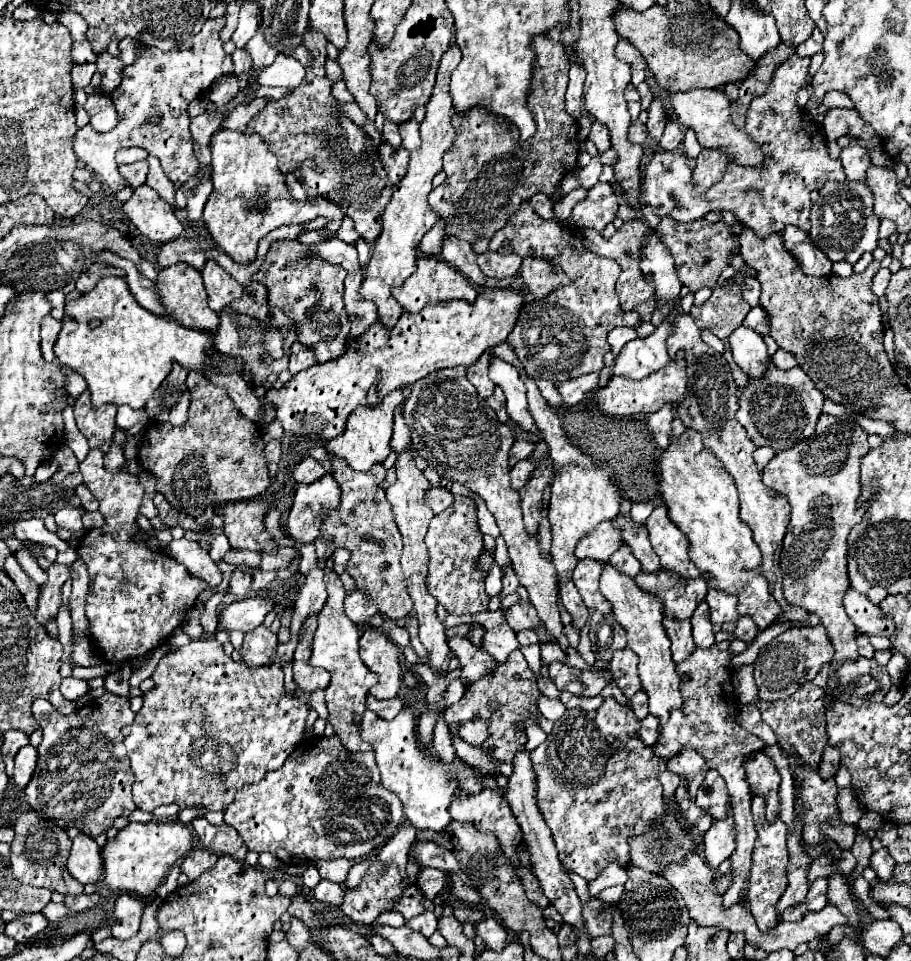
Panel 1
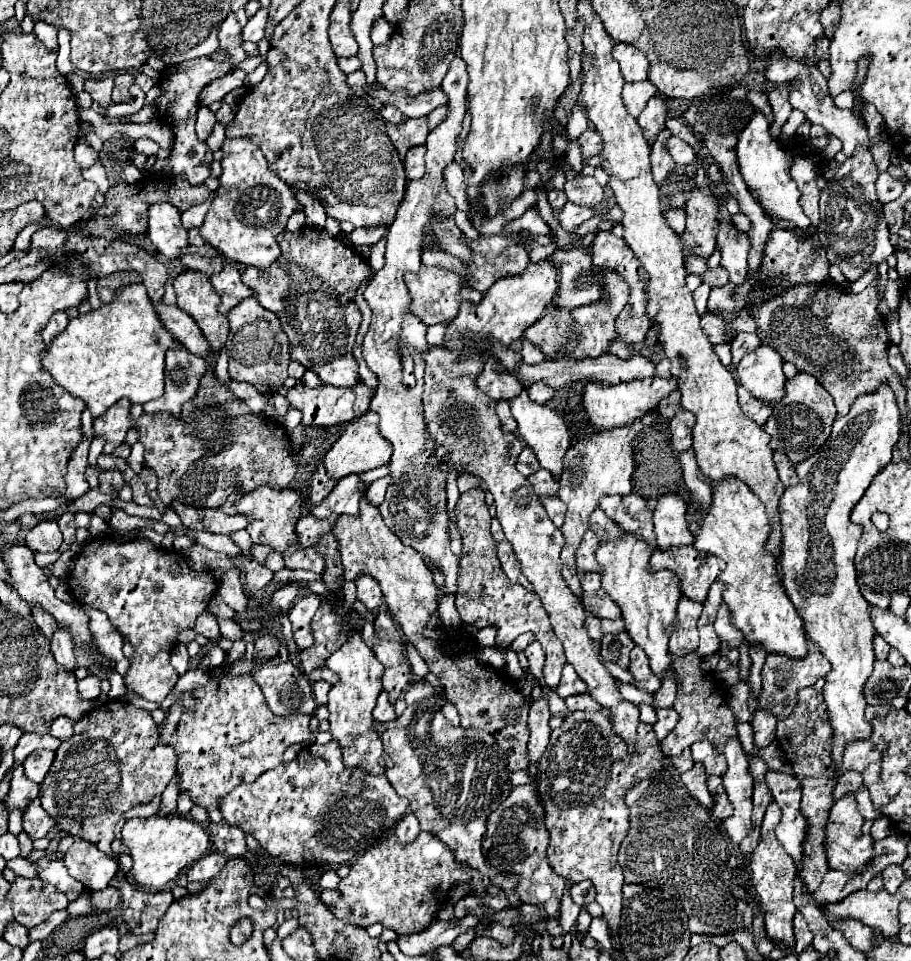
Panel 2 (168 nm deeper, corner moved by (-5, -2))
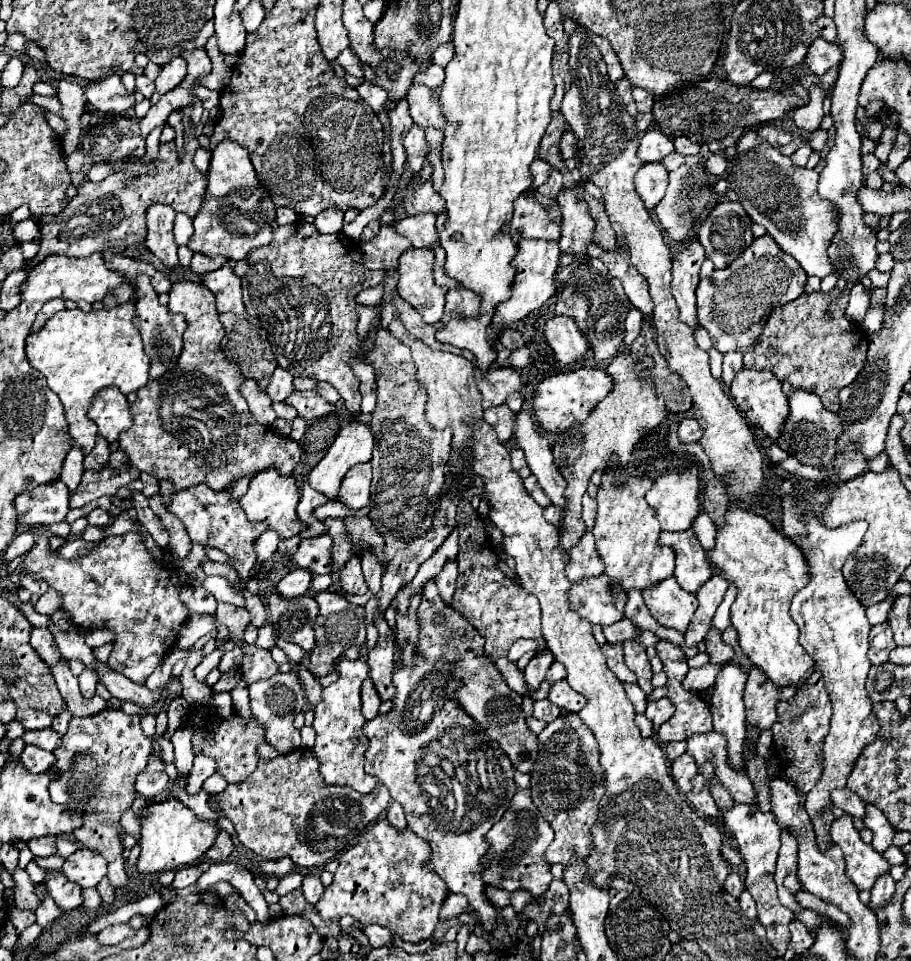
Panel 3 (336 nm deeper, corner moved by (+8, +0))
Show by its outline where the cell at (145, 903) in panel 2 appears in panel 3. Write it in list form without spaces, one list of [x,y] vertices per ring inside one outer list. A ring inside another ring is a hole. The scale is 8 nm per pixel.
[[[106,709],[104,713],[92,717],[72,717],[60,749],[54,751],[56,765],[52,771],[60,771],[60,781],[52,781],[50,797],[84,813],[84,825],[72,835],[84,847],[102,853],[108,861],[108,879],[116,887],[128,887],[122,859],[124,827],[120,825],[120,817],[138,797],[134,781],[146,767],[150,749],[152,741],[142,733],[140,715],[126,715],[124,711]]]

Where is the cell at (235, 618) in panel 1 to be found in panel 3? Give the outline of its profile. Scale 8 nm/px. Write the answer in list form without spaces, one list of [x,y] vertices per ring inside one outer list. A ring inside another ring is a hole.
[[[296,569],[276,583],[276,591],[286,599],[294,599],[304,595],[310,589],[310,583],[312,583],[312,573],[308,569]]]

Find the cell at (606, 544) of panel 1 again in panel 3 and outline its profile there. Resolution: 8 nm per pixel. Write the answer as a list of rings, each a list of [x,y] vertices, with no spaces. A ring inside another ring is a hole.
[[[590,531],[580,539],[576,547],[570,549],[572,561],[568,563],[568,579],[570,583],[578,583],[588,577],[598,577],[604,573],[604,563],[596,551],[596,541]]]

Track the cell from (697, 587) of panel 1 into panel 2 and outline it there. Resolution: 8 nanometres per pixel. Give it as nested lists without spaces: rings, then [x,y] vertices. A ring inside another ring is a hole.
[[[685,547],[685,549],[677,549],[677,551],[655,551],[651,555],[649,565],[651,565],[651,571],[663,571],[665,569],[665,571],[671,571],[673,575],[677,575],[681,595],[691,599],[691,601],[697,601],[697,603],[703,603],[707,599],[709,585],[717,579],[721,569],[725,569],[725,563],[721,563],[721,559],[717,559],[717,557],[709,559],[707,555],[701,555],[695,547]]]

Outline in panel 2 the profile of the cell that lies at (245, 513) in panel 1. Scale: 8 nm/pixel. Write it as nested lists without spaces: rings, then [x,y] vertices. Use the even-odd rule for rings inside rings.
[[[261,487],[249,495],[243,495],[235,503],[237,511],[245,517],[249,517],[247,533],[251,535],[253,543],[259,545],[269,545],[273,551],[283,553],[289,549],[289,545],[297,543],[297,533],[295,533],[295,523],[301,517],[301,497],[299,493],[291,489],[271,489],[271,487]]]

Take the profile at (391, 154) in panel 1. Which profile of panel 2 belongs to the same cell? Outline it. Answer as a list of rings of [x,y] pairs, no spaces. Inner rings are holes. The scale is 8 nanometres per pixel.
[[[411,147],[403,159],[403,167],[405,167],[405,177],[407,179],[419,179],[425,173],[425,147]]]

